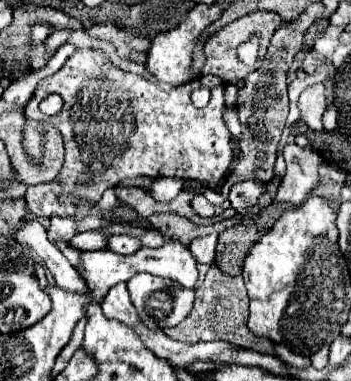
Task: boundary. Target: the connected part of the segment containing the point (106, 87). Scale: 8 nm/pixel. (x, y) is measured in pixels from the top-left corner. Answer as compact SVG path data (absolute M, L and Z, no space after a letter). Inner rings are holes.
M82 49L76 51L64 67L54 73L52 77L46 77L38 83L38 89L30 103L26 105L26 119L32 121L26 125L26 151L30 157L38 159L40 157L40 133L36 129L38 123L54 123L58 131L62 133L64 139L64 167L58 173L58 177L50 183L38 183L30 185L26 191L26 205L28 211L36 217L54 217L54 215L72 215L74 205L78 203L80 197L86 197L90 201L98 201L102 193L108 187L118 185L124 177L178 177L178 179L198 179L208 183L210 187L216 187L222 183L222 179L230 171L232 163L232 145L230 145L230 131L226 129L224 121L224 83L222 79L214 75L200 75L188 83L182 83L178 87L172 87L170 91L160 89L154 81L144 79L142 75L122 71L116 67L104 51L100 49ZM196 85L206 85L212 93L210 103L204 109L196 109L190 103L190 89ZM48 93L60 93L64 99L64 107L58 115L50 117L38 111L38 103L48 95Z

